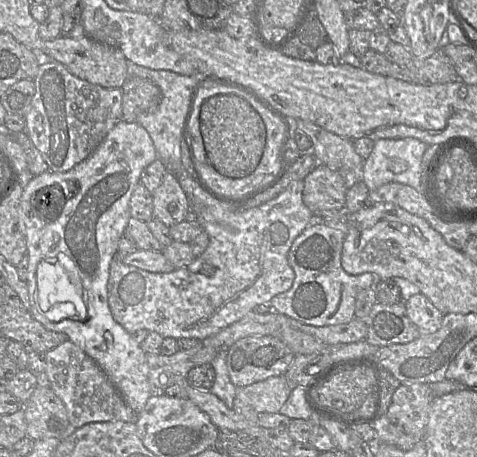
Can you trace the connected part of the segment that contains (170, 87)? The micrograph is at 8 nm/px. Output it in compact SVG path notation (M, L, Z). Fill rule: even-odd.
M127 60L128 76L147 78L155 83L161 90L162 99L158 108L147 114L140 115L136 122L150 135L155 146L157 156L167 166L167 171L176 177L177 172L186 171L181 163L181 141L186 115L189 107L189 98L194 86L194 76L184 76L166 70L150 70L135 65Z

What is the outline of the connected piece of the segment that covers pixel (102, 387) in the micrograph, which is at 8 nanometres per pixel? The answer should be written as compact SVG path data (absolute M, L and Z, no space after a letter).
M70 340L46 352L45 373L50 388L66 407L70 425L76 429L92 422L136 421L137 414L124 402L98 364Z

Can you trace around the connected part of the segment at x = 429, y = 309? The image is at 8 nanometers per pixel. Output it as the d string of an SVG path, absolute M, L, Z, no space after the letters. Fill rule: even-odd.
M422 293L411 296L405 306L407 316L421 335L435 333L441 327L444 314Z

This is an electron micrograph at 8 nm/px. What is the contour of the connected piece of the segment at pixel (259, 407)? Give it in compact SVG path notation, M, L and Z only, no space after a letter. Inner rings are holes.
M284 375L272 376L238 389L243 391L247 403L257 413L280 413L292 392Z

